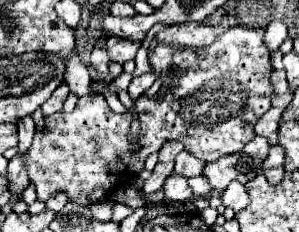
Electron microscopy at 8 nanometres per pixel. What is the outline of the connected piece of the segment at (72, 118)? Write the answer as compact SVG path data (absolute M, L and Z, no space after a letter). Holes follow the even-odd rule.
M231 26L207 48L181 50L159 44L149 56L153 72L161 76L173 68L175 72L179 70L179 78L175 74L161 102L145 96L133 100L141 122L135 142L127 142L133 114L113 112L101 94L79 98L75 110L69 114L59 112L45 116L47 130L35 132L27 152L27 172L37 188L37 200L47 202L51 196L65 192L71 202L91 206L99 198L111 196L115 188L125 182L125 176L131 178L137 174L145 158L157 152L167 140L181 142L187 152L203 162L239 152L255 136L255 122L271 106L273 66L271 52L263 38L265 28ZM109 170L113 174L109 174Z

